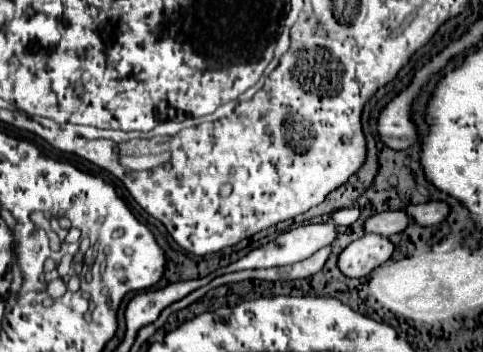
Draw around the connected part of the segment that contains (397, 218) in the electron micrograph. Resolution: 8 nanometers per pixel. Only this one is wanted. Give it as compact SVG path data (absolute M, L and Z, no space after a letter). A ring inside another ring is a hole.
M387 211L387 213L377 213L369 219L365 219L363 229L365 229L365 233L377 233L377 235L389 237L389 235L403 231L409 223L411 223L411 219L403 211Z

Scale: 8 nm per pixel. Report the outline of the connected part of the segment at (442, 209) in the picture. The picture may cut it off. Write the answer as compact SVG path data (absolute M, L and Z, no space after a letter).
M429 201L429 203L423 203L423 205L407 205L403 209L409 217L413 217L413 221L421 227L427 227L427 225L437 225L441 223L447 213L449 213L449 207L447 203L437 203L437 201Z

